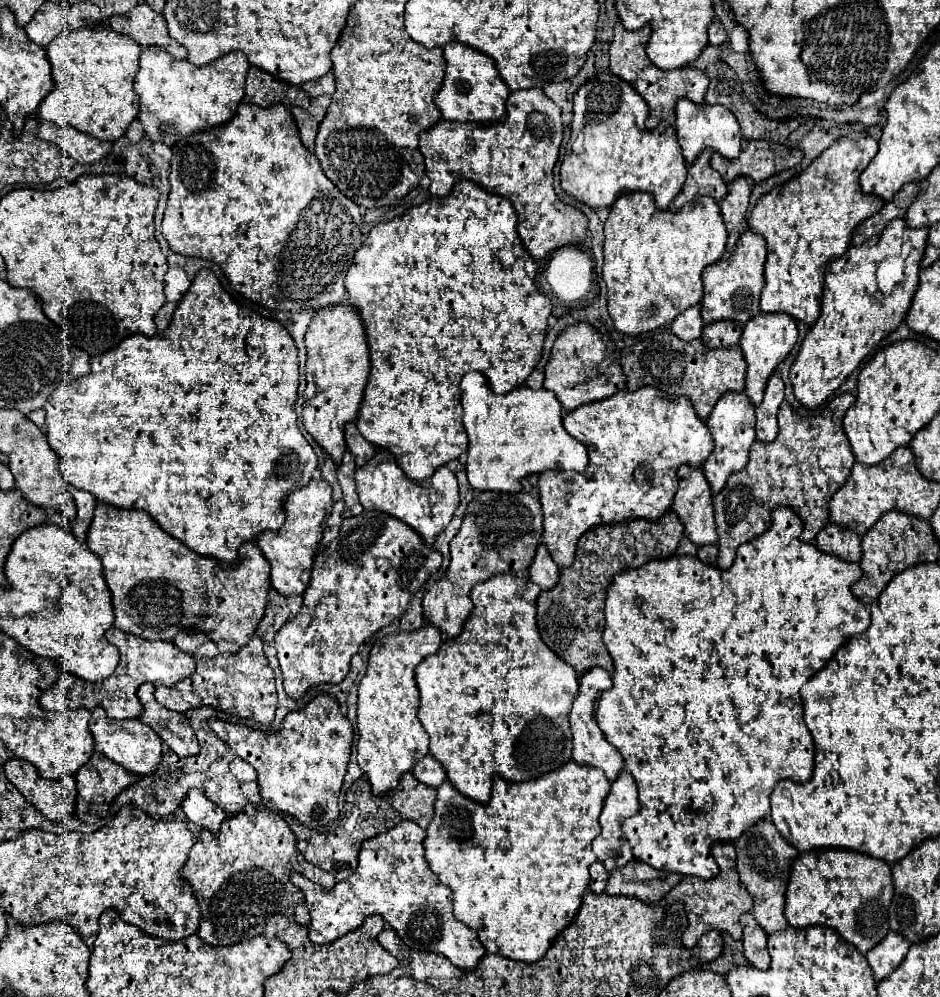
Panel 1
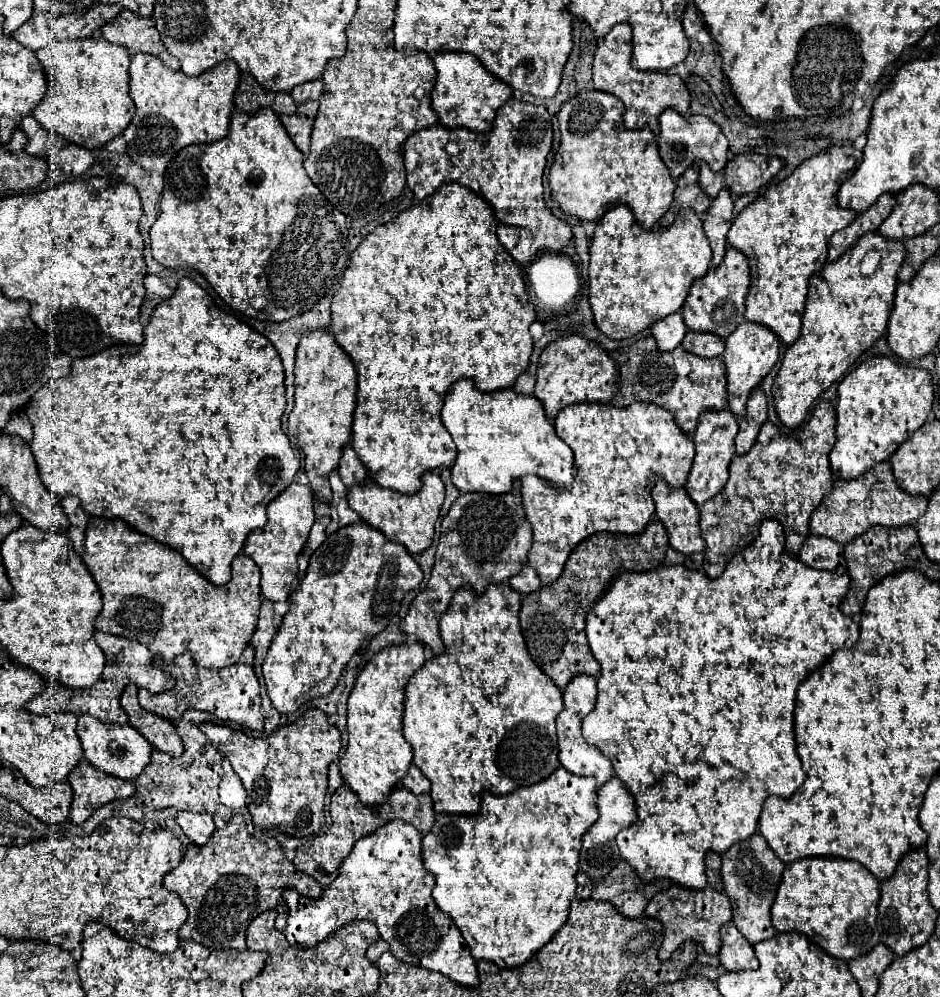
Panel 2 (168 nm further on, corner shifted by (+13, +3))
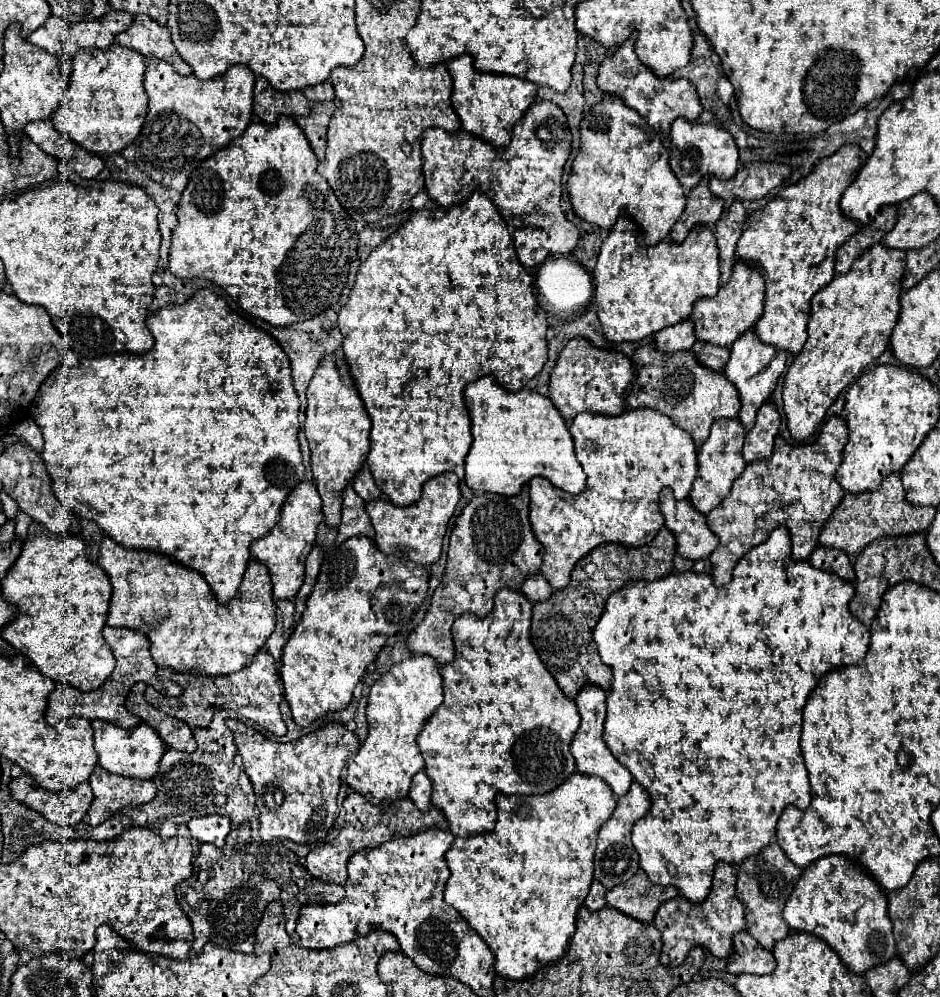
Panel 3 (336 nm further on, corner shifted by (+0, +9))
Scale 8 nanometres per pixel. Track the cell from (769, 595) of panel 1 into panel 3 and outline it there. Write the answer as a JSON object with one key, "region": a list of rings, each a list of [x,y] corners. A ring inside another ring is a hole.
{"region":[[[776,527],[768,541],[748,551],[746,557],[734,567],[734,575],[730,585],[716,589],[710,575],[696,575],[692,571],[680,575],[668,575],[664,579],[646,583],[632,583],[614,595],[610,595],[606,609],[594,629],[594,641],[598,643],[600,657],[604,665],[612,669],[612,689],[608,691],[606,705],[606,721],[604,721],[604,741],[614,757],[632,773],[632,777],[648,791],[652,799],[652,807],[632,829],[632,843],[640,855],[640,867],[646,871],[648,879],[658,885],[674,885],[682,897],[690,899],[690,903],[698,903],[706,899],[714,865],[718,861],[728,863],[732,867],[740,865],[750,855],[756,855],[762,847],[774,841],[776,837],[776,821],[788,805],[804,811],[810,805],[810,785],[808,771],[804,767],[802,751],[800,751],[800,727],[802,727],[802,709],[806,705],[808,695],[814,691],[818,679],[828,671],[838,667],[856,665],[868,651],[870,645],[870,629],[852,617],[848,603],[854,597],[854,585],[838,579],[838,575],[830,575],[826,571],[818,571],[810,567],[808,561],[792,561],[790,557],[790,535],[786,527]]]}

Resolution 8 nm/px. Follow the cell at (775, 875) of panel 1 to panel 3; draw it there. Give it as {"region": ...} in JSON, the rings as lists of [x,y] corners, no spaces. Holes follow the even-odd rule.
{"region":[[[770,843],[758,855],[748,857],[738,867],[736,895],[742,901],[744,911],[746,911],[748,933],[768,951],[774,949],[776,941],[784,939],[790,933],[790,927],[782,919],[782,909],[786,905],[790,891],[794,889],[794,883],[798,883],[798,879],[800,879],[800,873],[802,871],[790,859],[786,859],[786,855],[778,847],[778,843]]]}

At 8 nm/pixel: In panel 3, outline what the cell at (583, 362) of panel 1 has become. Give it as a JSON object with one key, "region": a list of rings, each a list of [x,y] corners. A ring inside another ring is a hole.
{"region":[[[572,339],[562,349],[558,363],[550,377],[550,401],[566,421],[572,421],[578,413],[590,411],[600,415],[622,415],[624,399],[634,377],[632,361],[618,351],[596,349],[586,339]]]}

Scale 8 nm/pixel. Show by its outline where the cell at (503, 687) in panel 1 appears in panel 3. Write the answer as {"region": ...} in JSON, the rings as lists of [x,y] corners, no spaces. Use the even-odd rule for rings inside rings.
{"region":[[[502,589],[494,597],[494,609],[484,619],[464,613],[452,625],[456,659],[440,669],[444,701],[418,735],[424,755],[424,773],[432,781],[432,805],[442,811],[456,837],[492,831],[496,825],[496,795],[544,795],[560,787],[574,771],[570,755],[572,737],[580,725],[576,703],[556,685],[530,641],[532,603],[522,593]]]}

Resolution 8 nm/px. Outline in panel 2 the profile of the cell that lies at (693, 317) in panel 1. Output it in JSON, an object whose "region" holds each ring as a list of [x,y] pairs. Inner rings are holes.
{"region":[[[673,313],[673,315],[661,319],[661,321],[657,321],[657,323],[653,325],[653,335],[655,335],[657,345],[659,345],[661,351],[663,351],[663,349],[665,349],[665,351],[671,351],[671,349],[675,349],[677,345],[681,345],[685,333],[687,333],[687,327],[685,327],[685,323],[683,323],[681,313]]]}

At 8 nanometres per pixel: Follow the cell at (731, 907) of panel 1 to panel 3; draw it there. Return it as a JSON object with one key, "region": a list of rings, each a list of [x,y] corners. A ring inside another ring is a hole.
{"region":[[[718,863],[714,871],[714,883],[710,895],[702,903],[692,905],[684,897],[676,897],[662,903],[654,919],[654,925],[658,925],[658,931],[662,933],[660,963],[666,963],[670,967],[680,965],[694,945],[708,949],[714,957],[730,957],[734,953],[732,937],[738,931],[746,929],[744,907],[736,897],[734,883],[736,883],[736,867],[728,863]]]}

